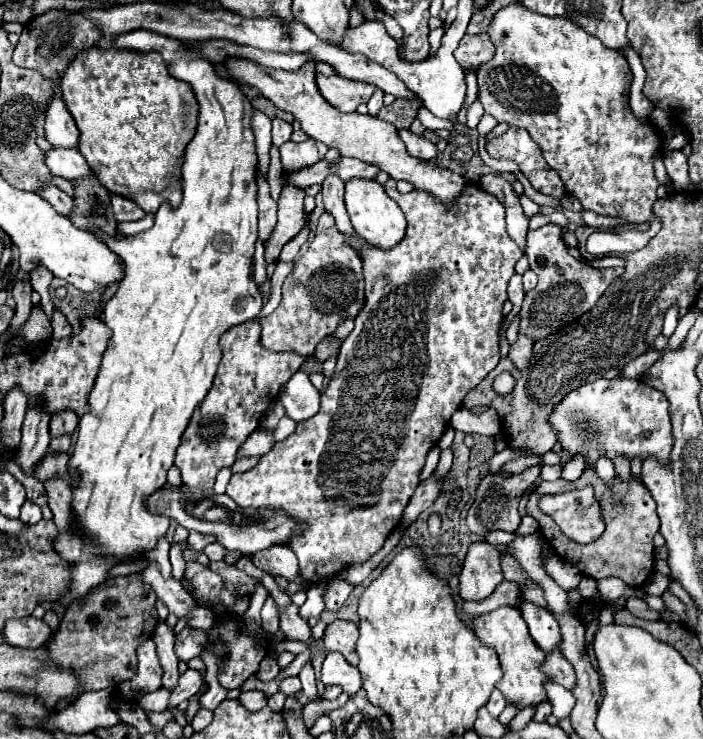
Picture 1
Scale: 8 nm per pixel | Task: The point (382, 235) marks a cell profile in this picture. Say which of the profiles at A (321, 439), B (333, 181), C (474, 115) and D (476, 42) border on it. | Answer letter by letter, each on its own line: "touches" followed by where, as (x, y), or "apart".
A: touches (405, 227)
B: touches (346, 210)
C: apart
D: apart

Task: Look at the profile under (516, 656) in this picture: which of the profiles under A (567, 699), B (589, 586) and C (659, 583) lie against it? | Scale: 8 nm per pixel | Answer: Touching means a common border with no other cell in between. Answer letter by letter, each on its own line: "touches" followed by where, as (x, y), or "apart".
A: touches (544, 688)
B: apart
C: apart

